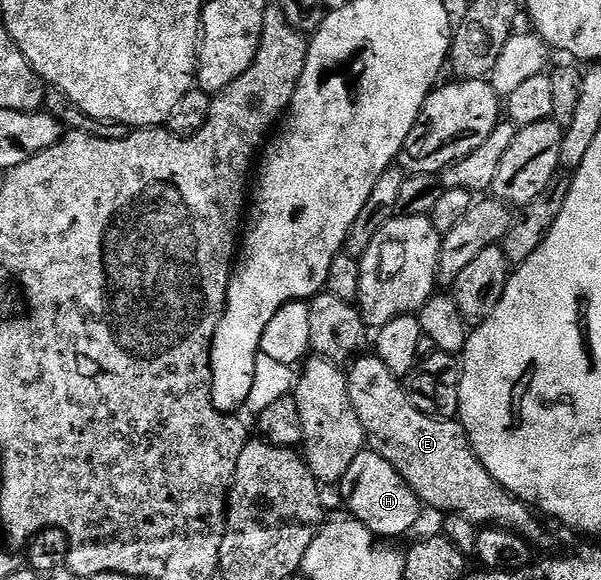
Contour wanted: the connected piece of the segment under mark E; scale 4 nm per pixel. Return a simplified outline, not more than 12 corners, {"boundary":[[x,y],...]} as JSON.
{"boundary":[[376,354],[352,360],[368,450],[426,508],[553,539],[469,446],[457,419],[411,405]]}

